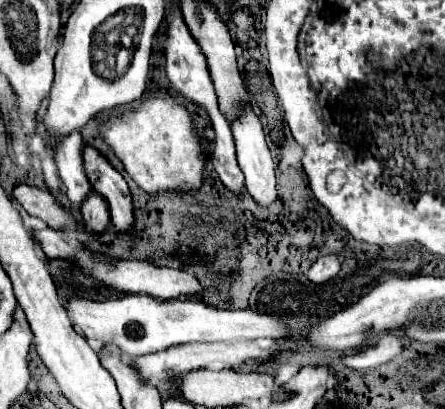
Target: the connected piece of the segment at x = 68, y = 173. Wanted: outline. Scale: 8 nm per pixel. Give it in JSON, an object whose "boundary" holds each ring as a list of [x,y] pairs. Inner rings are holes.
{"boundary":[[[72,133],[54,145],[56,165],[60,179],[66,187],[66,195],[74,205],[82,205],[92,193],[92,183],[84,173],[82,161],[82,137],[80,133]]]}

